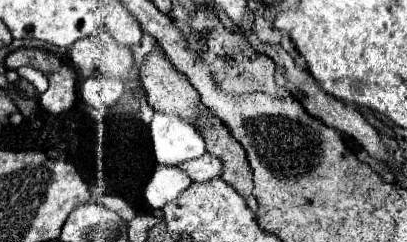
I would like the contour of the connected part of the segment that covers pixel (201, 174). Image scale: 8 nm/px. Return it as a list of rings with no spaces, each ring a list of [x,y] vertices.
[[[204,153],[200,159],[190,159],[190,161],[184,161],[178,165],[192,181],[208,181],[208,179],[214,179],[214,177],[220,177],[220,171],[222,171],[222,163],[220,159],[216,159],[214,155],[210,153]]]

